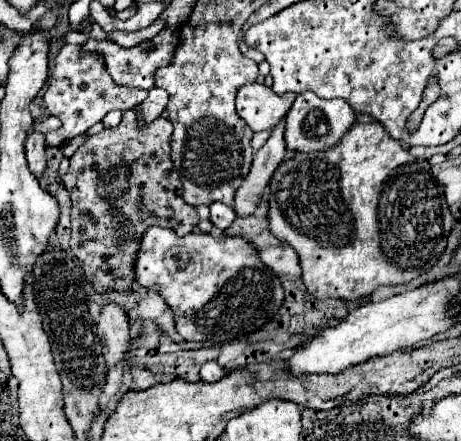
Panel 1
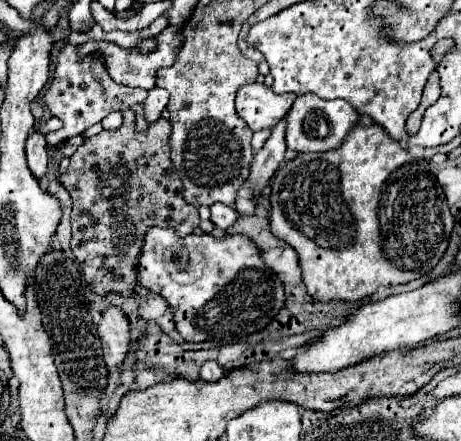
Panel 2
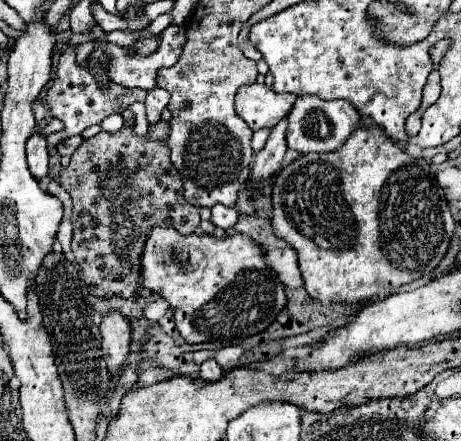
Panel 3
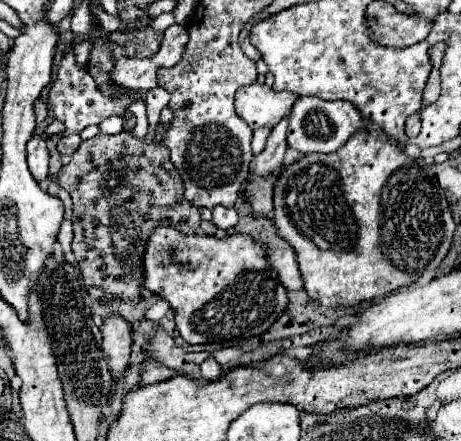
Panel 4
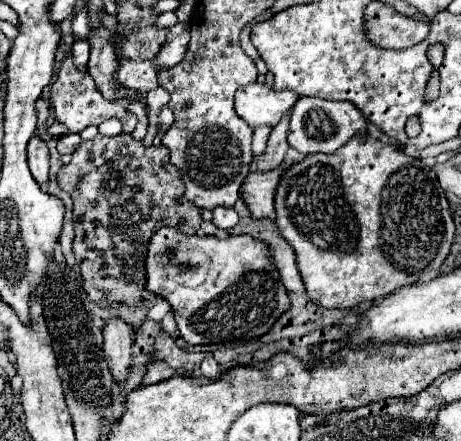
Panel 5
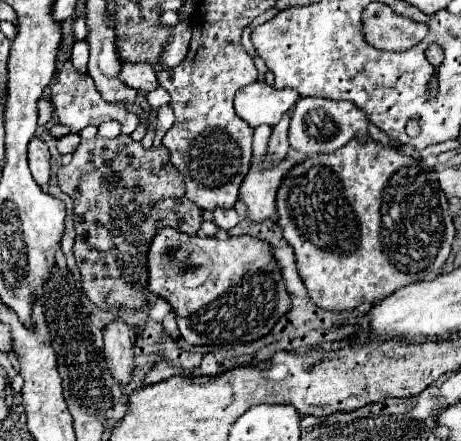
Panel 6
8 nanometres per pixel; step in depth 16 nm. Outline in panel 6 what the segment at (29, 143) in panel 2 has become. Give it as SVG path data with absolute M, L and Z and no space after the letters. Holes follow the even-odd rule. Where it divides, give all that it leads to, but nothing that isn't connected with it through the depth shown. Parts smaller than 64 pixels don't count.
M32 138L28 144L28 164L34 180L44 186L50 180L50 152L40 138Z

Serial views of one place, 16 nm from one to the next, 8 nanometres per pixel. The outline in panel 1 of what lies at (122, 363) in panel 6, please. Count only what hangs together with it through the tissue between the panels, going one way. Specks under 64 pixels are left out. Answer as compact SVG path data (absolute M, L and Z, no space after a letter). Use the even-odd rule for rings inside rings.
M108 302L102 306L98 320L98 338L102 342L106 364L112 366L124 358L130 334L128 334L128 316L118 304Z

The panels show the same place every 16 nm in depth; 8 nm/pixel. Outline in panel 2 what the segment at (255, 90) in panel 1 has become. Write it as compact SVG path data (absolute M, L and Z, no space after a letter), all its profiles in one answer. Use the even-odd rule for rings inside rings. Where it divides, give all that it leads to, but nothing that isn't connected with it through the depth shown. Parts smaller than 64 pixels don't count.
M246 84L236 94L236 112L254 130L274 128L292 108L296 94L276 94L266 84Z

